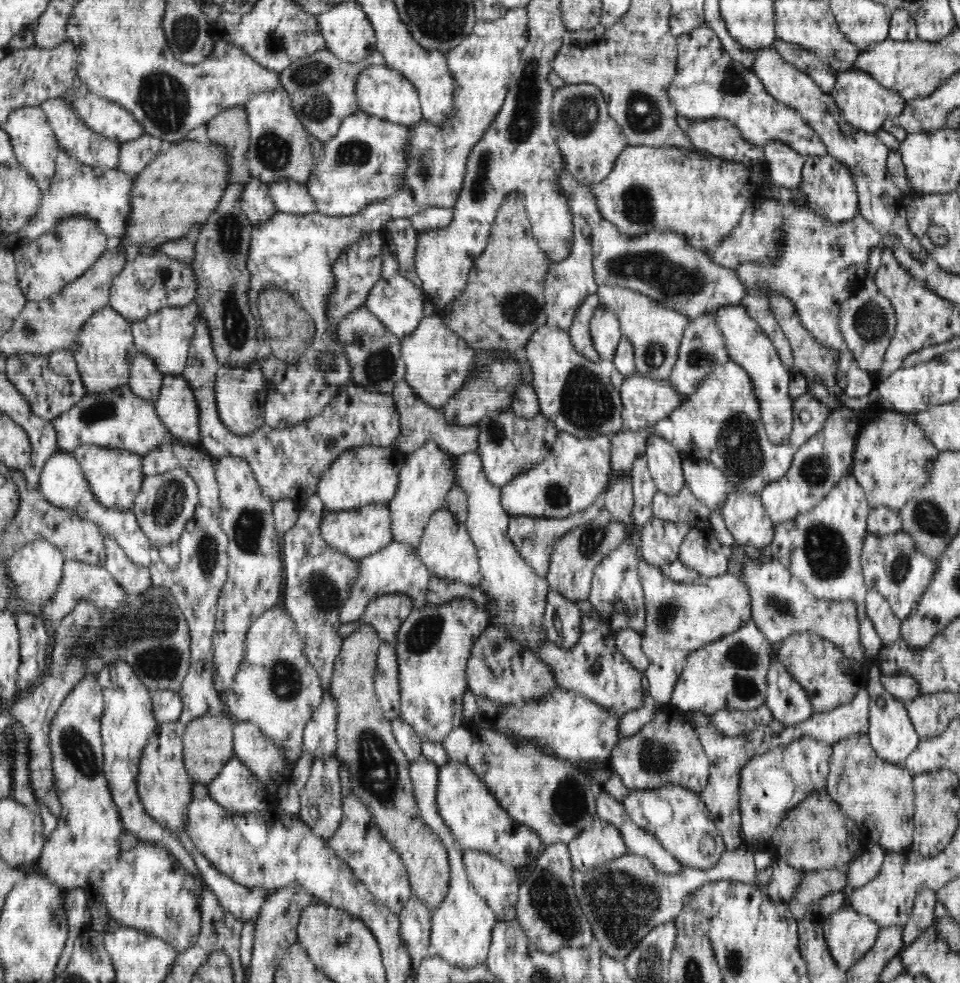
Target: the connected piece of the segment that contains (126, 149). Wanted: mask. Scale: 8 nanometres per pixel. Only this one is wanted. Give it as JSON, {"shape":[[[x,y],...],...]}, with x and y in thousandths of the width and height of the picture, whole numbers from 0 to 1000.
{"shape":[[[150,135],[143,141],[125,145],[123,172],[140,182],[167,156],[168,143],[168,140]]]}

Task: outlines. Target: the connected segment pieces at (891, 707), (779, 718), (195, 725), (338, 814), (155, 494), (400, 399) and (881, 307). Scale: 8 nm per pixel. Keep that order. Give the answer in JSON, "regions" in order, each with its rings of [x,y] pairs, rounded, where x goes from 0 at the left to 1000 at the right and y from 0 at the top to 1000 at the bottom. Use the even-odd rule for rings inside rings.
{"regions":[[[[915,675],[906,677],[902,685],[901,700],[905,706],[905,748],[907,759],[913,764],[915,770],[921,772],[921,775],[929,777],[942,778],[943,772],[952,764],[958,755],[958,750],[954,746],[950,734],[945,726],[945,721],[942,715],[933,712],[918,695],[918,682]]],[[[803,666],[803,677],[799,686],[797,718],[807,727],[807,733],[815,739],[829,740],[849,726],[842,705],[817,680],[817,674]]],[[[233,727],[210,728],[193,739],[191,748],[191,774],[193,783],[203,798],[216,800],[231,784],[243,769],[242,732]]],[[[349,769],[328,772],[324,777],[319,801],[311,807],[313,826],[310,826],[310,832],[317,835],[340,858],[346,852],[345,850],[350,846],[357,832],[354,785],[355,779]]],[[[181,475],[169,482],[150,484],[147,497],[140,508],[139,518],[142,529],[161,564],[166,555],[181,551],[185,553],[189,541],[193,533],[200,527],[202,519],[206,514],[206,495],[204,489],[200,488],[198,481],[190,475]]],[[[420,385],[416,387],[407,399],[413,417],[416,421],[417,439],[411,448],[411,458],[416,458],[419,463],[426,463],[435,458],[443,450],[452,449],[460,457],[475,465],[489,460],[497,460],[498,436],[497,432],[481,433],[475,430],[467,430],[463,420],[455,419],[443,409],[440,409],[434,401],[431,401],[429,394]]],[[[903,283],[897,293],[883,303],[874,317],[874,335],[881,352],[889,360],[895,374],[913,385],[919,375],[922,360],[932,339],[934,326],[931,312],[923,301],[917,298],[911,284]]]]}

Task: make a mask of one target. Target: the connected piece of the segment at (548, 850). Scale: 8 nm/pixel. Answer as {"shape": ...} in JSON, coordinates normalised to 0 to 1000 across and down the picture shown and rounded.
{"shape":[[[590,859],[568,861],[540,906],[536,934],[554,960],[567,969],[580,969],[585,963],[604,964],[619,957],[617,943],[603,921],[597,902],[596,881]]]}

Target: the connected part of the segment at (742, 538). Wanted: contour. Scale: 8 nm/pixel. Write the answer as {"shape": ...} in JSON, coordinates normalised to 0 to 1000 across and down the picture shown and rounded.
{"shape":[[[758,501],[755,515],[750,519],[756,536],[770,555],[801,556],[806,547],[807,532],[797,521],[789,502]]]}

